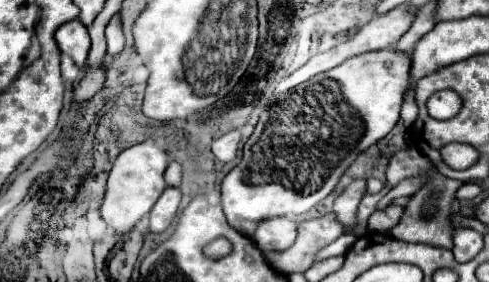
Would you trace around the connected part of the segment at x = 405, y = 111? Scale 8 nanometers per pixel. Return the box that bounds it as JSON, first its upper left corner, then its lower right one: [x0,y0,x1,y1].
[401,88,417,128]

